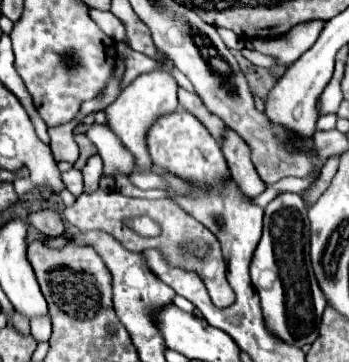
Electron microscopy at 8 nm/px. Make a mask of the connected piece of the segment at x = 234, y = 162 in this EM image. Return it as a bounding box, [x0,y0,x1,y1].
[222,130,266,198]

